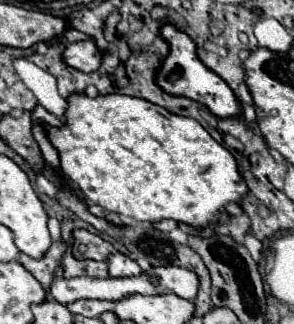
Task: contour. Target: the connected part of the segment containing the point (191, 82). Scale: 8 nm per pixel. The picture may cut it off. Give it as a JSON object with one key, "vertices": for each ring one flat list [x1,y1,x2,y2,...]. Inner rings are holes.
{"vertices":[[163,24,161,36,169,44,169,54,163,58,159,70,155,72,155,84,171,96,191,98,191,100,207,106,209,112,215,114,217,118,223,118,223,120,225,118,241,118,243,110,241,110,241,104,239,104,235,92,229,88,229,84,221,76,217,76,213,70,209,70,199,60,197,50,195,50,195,42,191,40,191,36,187,36,183,30,179,30,173,24]]}

